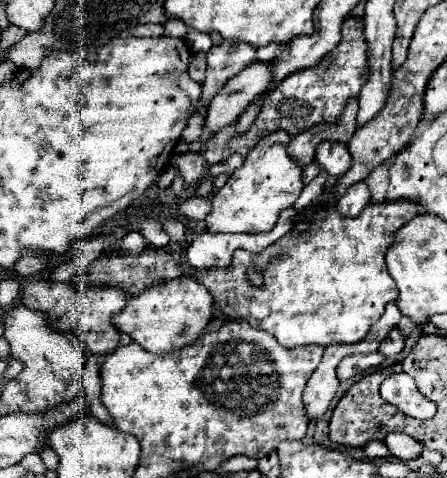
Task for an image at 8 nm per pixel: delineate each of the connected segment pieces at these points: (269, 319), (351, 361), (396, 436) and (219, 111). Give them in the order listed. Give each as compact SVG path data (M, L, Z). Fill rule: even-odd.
M408 200L380 204L372 202L356 218L344 218L334 204L326 204L314 212L314 218L310 222L296 220L290 234L280 238L268 250L260 254L236 250L232 266L224 270L196 270L194 278L200 280L210 290L214 302L230 320L246 320L254 328L276 336L282 346L288 348L300 344L328 346L330 342L354 344L368 334L370 326L382 316L384 306L396 300L398 288L386 270L384 256L388 248L394 244L396 230L402 228L406 222L410 222L414 216L418 216L418 206L416 202ZM248 270L264 272L262 288L248 284L246 280Z
M372 352L372 354L352 354L352 356L346 356L340 366L338 366L338 378L340 382L356 376L358 372L364 372L368 368L374 368L378 366L380 362L384 360L384 356L380 352Z
M400 432L388 434L384 442L386 442L390 454L392 454L394 458L402 460L402 462L408 462L408 460L418 458L418 456L422 454L422 450L424 450L424 446L422 446L418 440L414 440L414 438L408 436L408 434L400 434Z
M254 62L248 66L248 70L242 70L236 74L236 78L230 78L228 86L224 86L224 90L212 98L212 106L206 114L206 132L216 134L224 126L232 124L248 108L248 104L268 88L270 82L270 66L260 62Z

